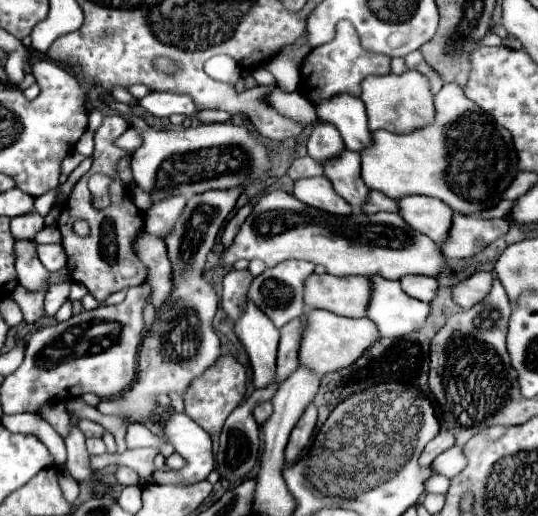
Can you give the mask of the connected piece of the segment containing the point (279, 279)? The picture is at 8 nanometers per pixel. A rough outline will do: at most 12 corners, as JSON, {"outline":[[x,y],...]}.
{"outline":[[283,261],[257,275],[249,299],[277,329],[303,311],[309,261]]}

